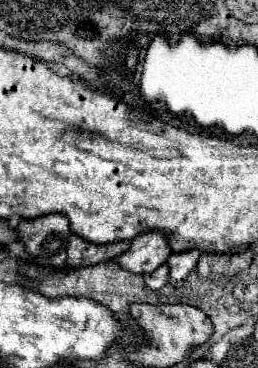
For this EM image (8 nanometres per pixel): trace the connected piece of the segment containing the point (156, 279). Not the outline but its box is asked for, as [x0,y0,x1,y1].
[143,264,167,288]

